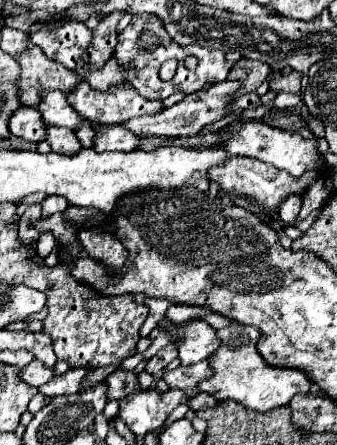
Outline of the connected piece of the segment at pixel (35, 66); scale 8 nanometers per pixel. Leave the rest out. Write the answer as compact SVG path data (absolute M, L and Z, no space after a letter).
M29 44L29 50L19 56L21 64L21 78L19 78L19 90L21 90L21 104L37 108L41 104L43 92L49 90L61 90L69 94L79 84L79 76L73 70L67 70L59 66L57 62L49 60L43 50Z

